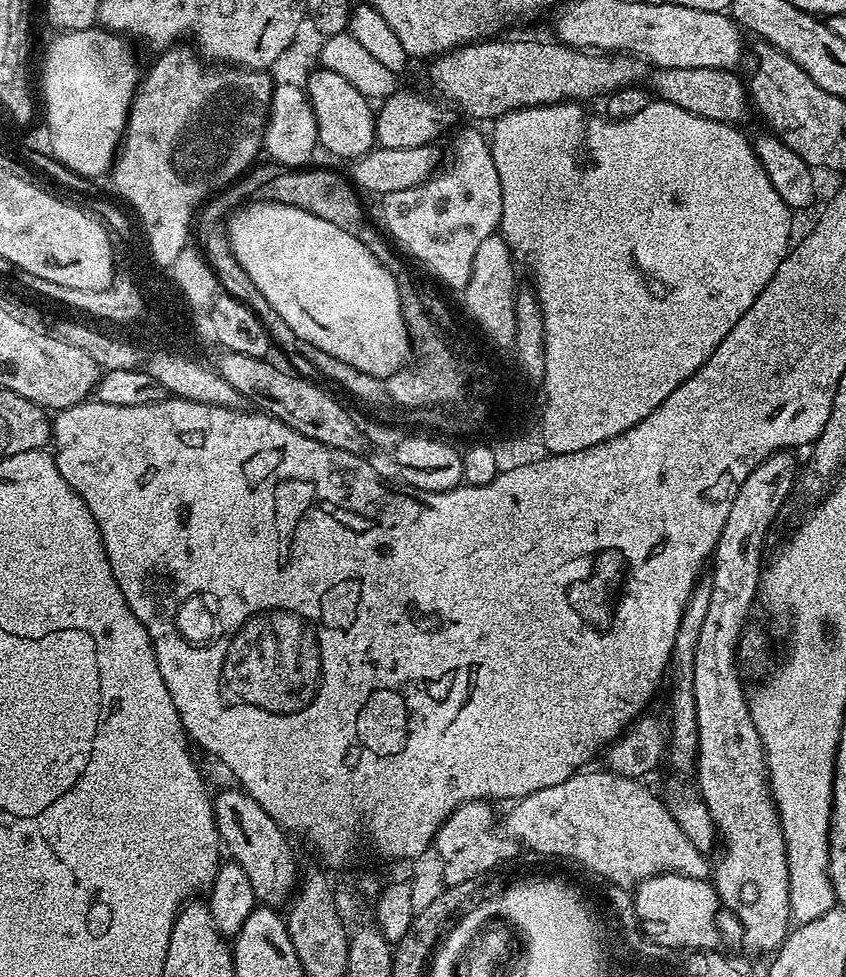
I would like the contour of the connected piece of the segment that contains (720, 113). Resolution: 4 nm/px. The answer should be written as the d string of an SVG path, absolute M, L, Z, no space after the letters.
M659 68L652 76L650 88L656 92L661 101L674 106L682 106L690 114L698 114L702 118L721 120L724 124L740 122L744 111L750 108L750 93L745 81L739 80L732 70L722 68Z

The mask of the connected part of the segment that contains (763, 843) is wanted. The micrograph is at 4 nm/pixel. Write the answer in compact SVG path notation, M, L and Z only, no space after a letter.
M732 772L732 776L722 776L722 780L716 780L716 784L708 790L698 790L698 795L704 801L705 806L710 810L710 818L712 819L715 831L718 833L718 840L724 843L724 856L720 856L714 860L714 887L716 895L720 897L720 903L725 909L728 908L744 923L744 940L752 948L757 948L760 952L775 953L776 949L784 943L790 931L790 923L793 919L792 907L790 906L790 894L788 893L788 855L786 854L786 842L781 830L781 823L774 811L773 805L770 803L769 797L766 795L766 774L752 774L752 772Z

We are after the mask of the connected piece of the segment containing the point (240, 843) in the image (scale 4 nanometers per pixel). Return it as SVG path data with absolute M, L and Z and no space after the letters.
M236 786L231 787L226 789L225 792L215 793L212 802L216 829L220 835L223 851L227 855L229 852L232 855L229 856L231 863L242 866L242 870L250 877L250 886L254 886L257 901L269 908L279 909L291 901L298 887L296 852L292 849L291 842L288 841L291 840L289 833L285 832L278 822L274 822L274 818L270 818L270 814L266 814L266 810L262 810L262 806L258 806L258 802L254 802L254 798L250 798L247 792Z

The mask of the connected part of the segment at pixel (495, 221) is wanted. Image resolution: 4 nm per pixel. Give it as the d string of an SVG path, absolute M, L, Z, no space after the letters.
M476 128L462 129L452 144L452 165L445 172L444 169L437 171L435 176L410 190L398 190L394 194L385 196L379 204L380 212L384 215L383 231L394 241L395 247L405 257L413 256L418 263L425 264L446 287L463 290L470 282L474 254L478 254L478 245L485 238L494 235L499 229L502 218L500 179L485 133L483 136Z

